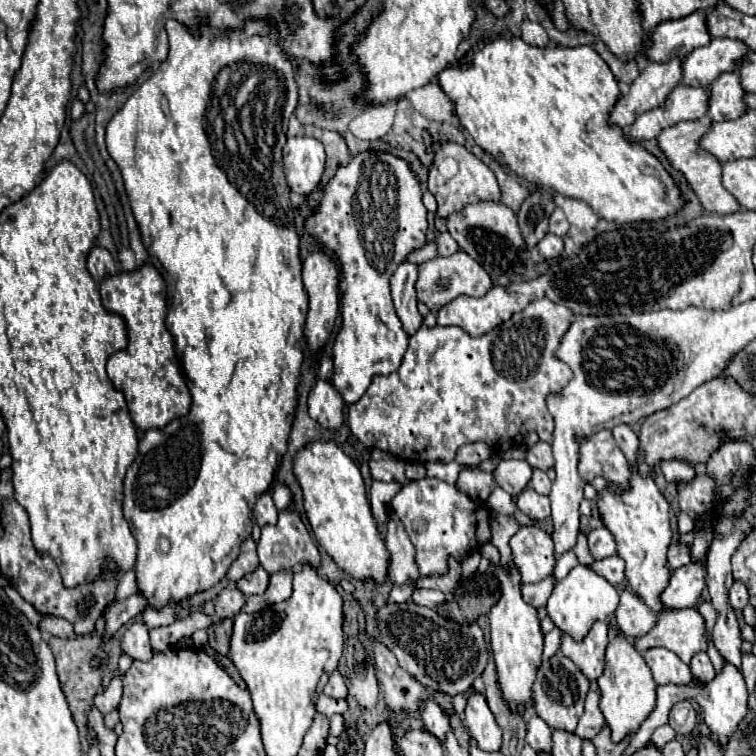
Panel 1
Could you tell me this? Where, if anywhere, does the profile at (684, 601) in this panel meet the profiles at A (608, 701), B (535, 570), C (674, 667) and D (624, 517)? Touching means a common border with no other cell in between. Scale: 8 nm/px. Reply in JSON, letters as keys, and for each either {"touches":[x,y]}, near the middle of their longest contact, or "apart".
{"A":"apart","B":"apart","C":"apart","D":{"touches":[661,592]}}

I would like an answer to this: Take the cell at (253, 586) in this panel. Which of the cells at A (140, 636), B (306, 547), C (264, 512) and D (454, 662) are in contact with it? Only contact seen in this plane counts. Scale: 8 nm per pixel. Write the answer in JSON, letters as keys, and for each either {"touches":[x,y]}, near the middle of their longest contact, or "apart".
{"A":"apart","B":{"touches":[264,569]},"C":"apart","D":"apart"}

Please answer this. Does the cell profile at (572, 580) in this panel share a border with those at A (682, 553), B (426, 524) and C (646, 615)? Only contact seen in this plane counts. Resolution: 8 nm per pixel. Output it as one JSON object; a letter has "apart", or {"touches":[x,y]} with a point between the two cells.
{"A":"apart","B":"apart","C":{"touches":[617,604]}}

